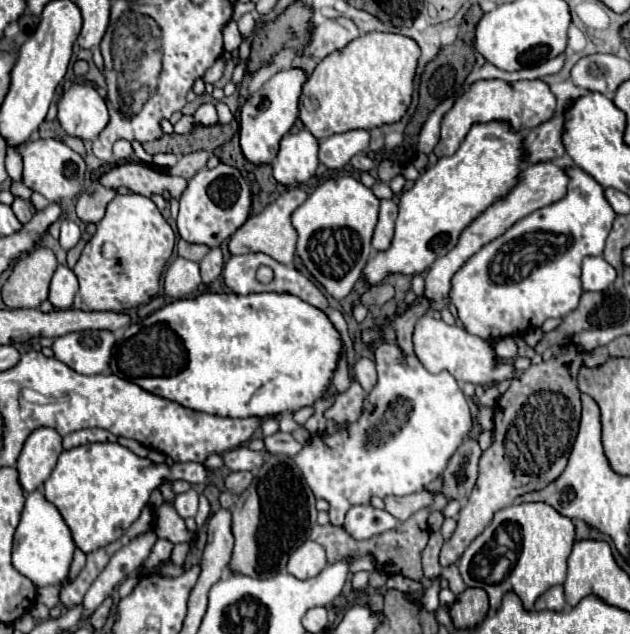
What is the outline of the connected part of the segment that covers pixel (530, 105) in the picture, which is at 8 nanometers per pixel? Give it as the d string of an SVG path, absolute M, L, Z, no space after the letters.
M480 79L470 85L468 91L464 91L452 109L442 119L442 137L438 145L434 147L436 157L454 155L454 151L460 147L462 139L470 131L474 123L486 123L486 121L510 121L512 129L526 129L536 127L538 123L544 123L556 113L556 97L550 91L550 87L542 79L534 81L502 81L502 79Z

